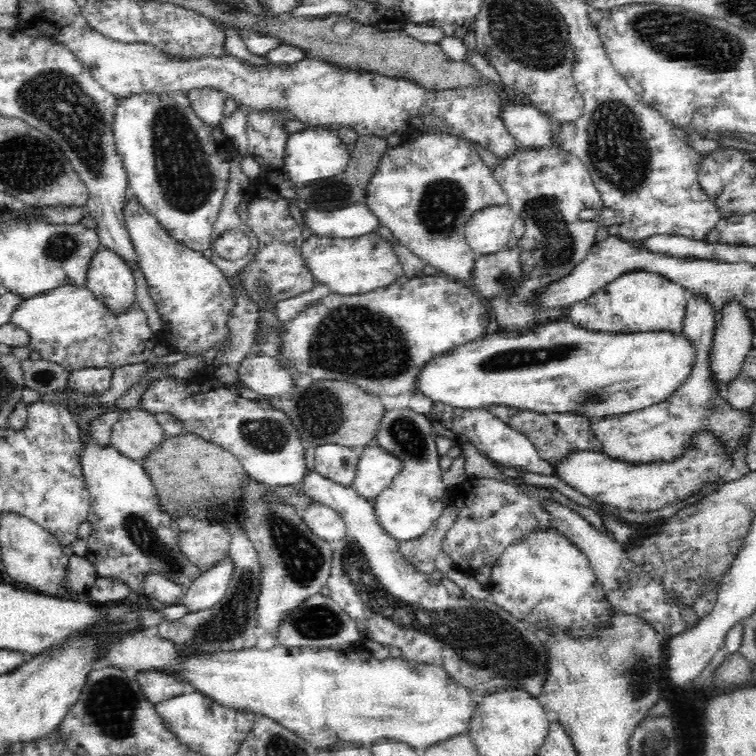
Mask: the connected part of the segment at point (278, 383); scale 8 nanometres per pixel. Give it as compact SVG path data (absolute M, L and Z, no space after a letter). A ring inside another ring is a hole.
M249 354L236 367L238 384L266 397L282 396L292 389L290 371L280 367L280 361L276 357L264 356L262 354Z

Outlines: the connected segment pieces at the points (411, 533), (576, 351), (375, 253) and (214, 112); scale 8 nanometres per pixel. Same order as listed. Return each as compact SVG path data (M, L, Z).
M409 407L387 411L377 432L379 445L399 456L404 463L403 471L374 498L374 514L380 527L398 543L408 543L425 536L442 514L442 496L447 486L442 483L442 470L434 442L435 434L429 419Z
M567 319L548 320L547 324L540 324L535 329L531 329L523 334L507 334L506 332L489 332L482 338L463 344L451 350L451 353L444 355L442 358L433 360L428 363L422 374L419 376L419 391L426 396L430 396L434 402L446 403L450 406L459 406L460 408L488 408L492 405L504 405L522 410L529 410L535 413L548 414L550 412L571 412L575 415L587 416L588 418L596 416L608 416L608 414L620 414L620 412L630 412L630 410L638 410L666 400L666 396L672 394L672 390L688 376L690 368L692 368L692 360L694 360L694 351L690 341L682 335L674 335L670 332L592 332L587 329L577 327L572 321Z
M312 233L302 241L301 255L316 282L337 295L368 292L380 286L390 286L405 275L402 264L392 249L392 241L377 233L349 239Z
M201 87L188 90L191 105L206 124L221 125L226 116L226 93L218 87Z

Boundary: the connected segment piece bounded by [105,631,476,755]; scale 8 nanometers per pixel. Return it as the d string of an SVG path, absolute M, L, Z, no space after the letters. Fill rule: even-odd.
M140 631L114 641L105 656L105 665L120 668L132 665L136 672L149 669L182 671L192 690L201 690L226 706L249 710L256 715L265 714L325 755L338 743L371 749L380 741L406 743L422 752L440 740L467 731L472 708L476 705L471 688L460 686L440 666L416 663L402 656L378 660L363 642L348 649L316 645L288 648L276 644L271 649L254 647L240 652L219 652L207 657L190 657L182 662L176 656L178 653L170 642L152 637L152 632Z

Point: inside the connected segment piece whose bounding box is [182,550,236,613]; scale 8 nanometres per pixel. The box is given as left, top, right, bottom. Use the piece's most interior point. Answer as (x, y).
(211, 585)

